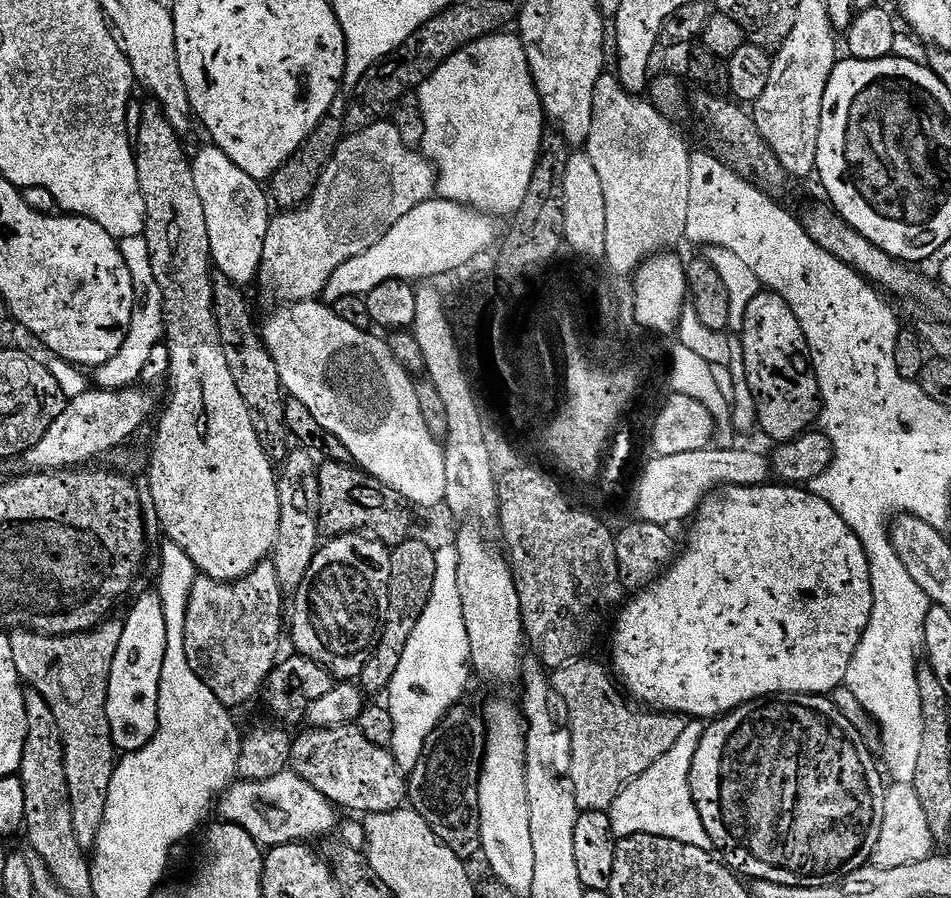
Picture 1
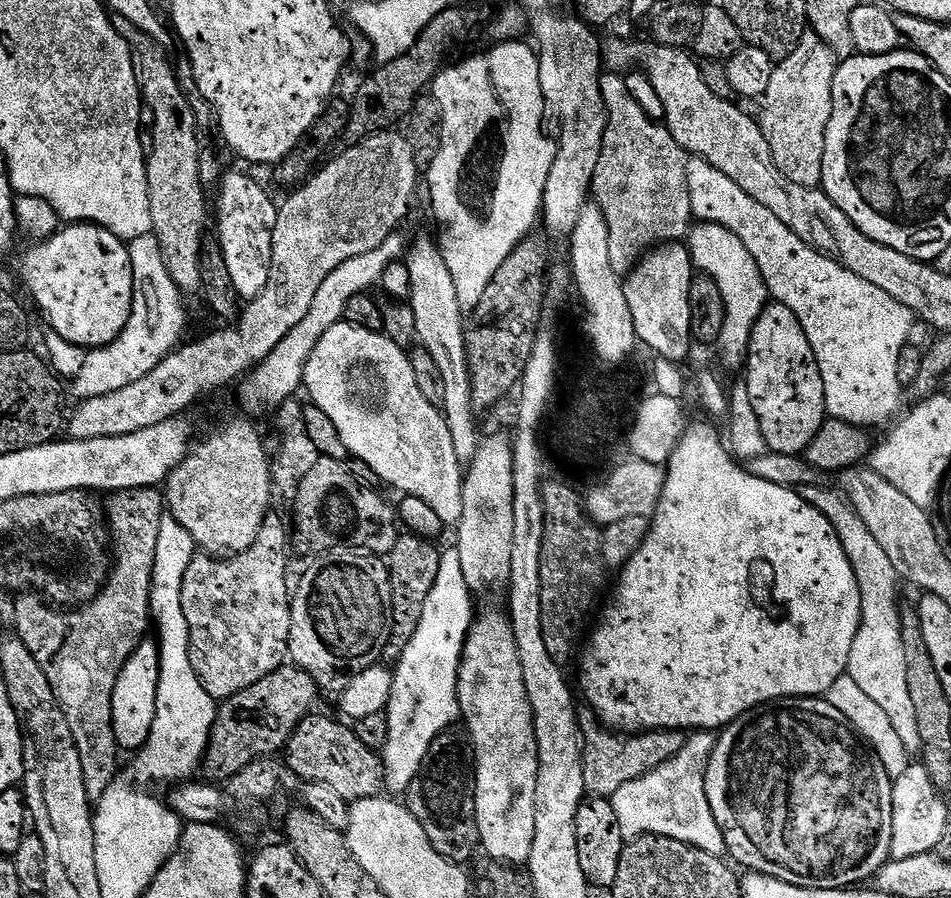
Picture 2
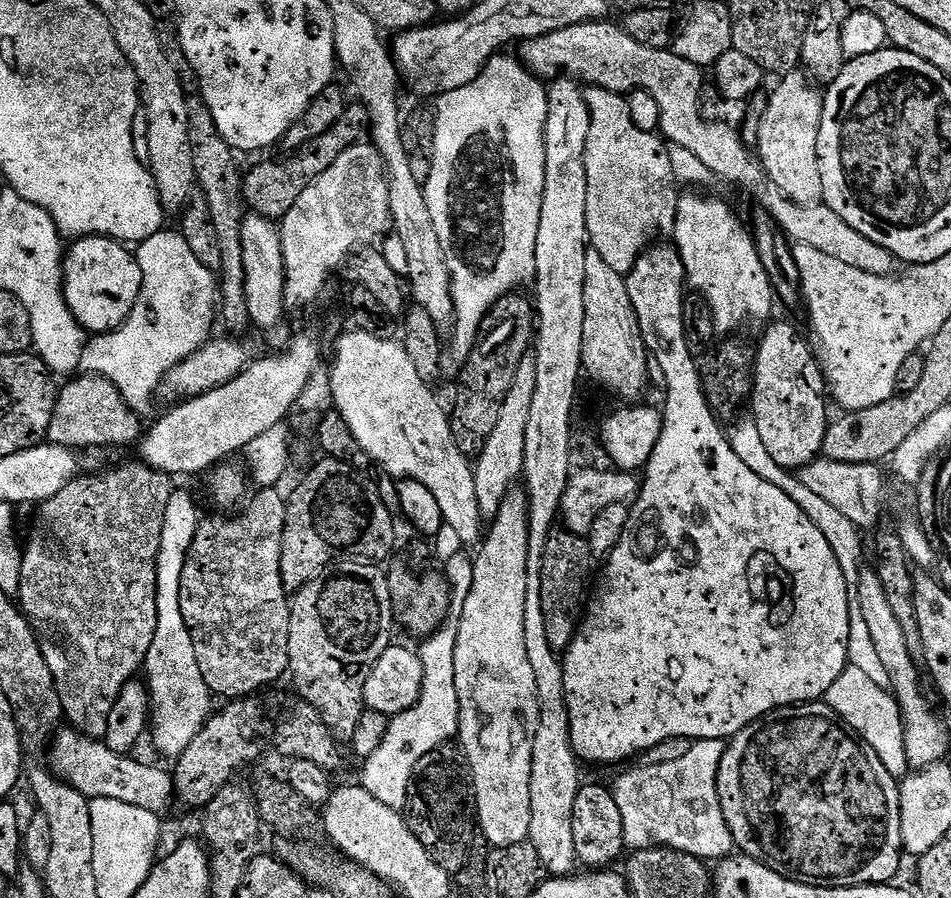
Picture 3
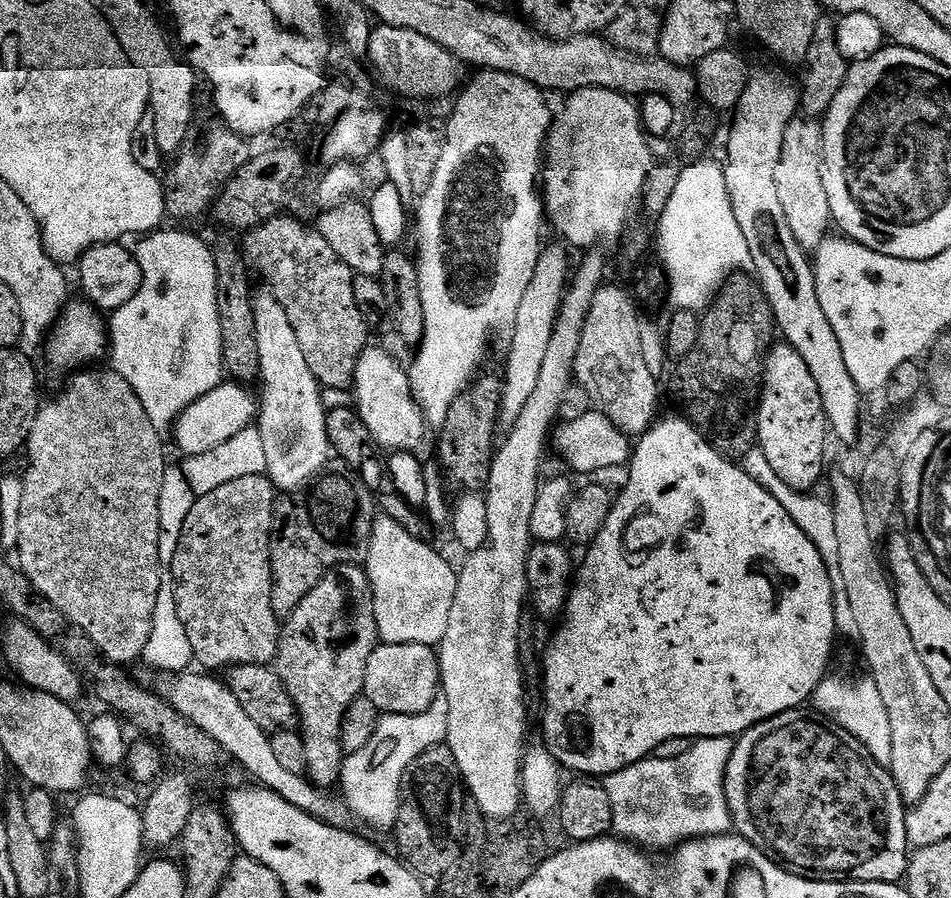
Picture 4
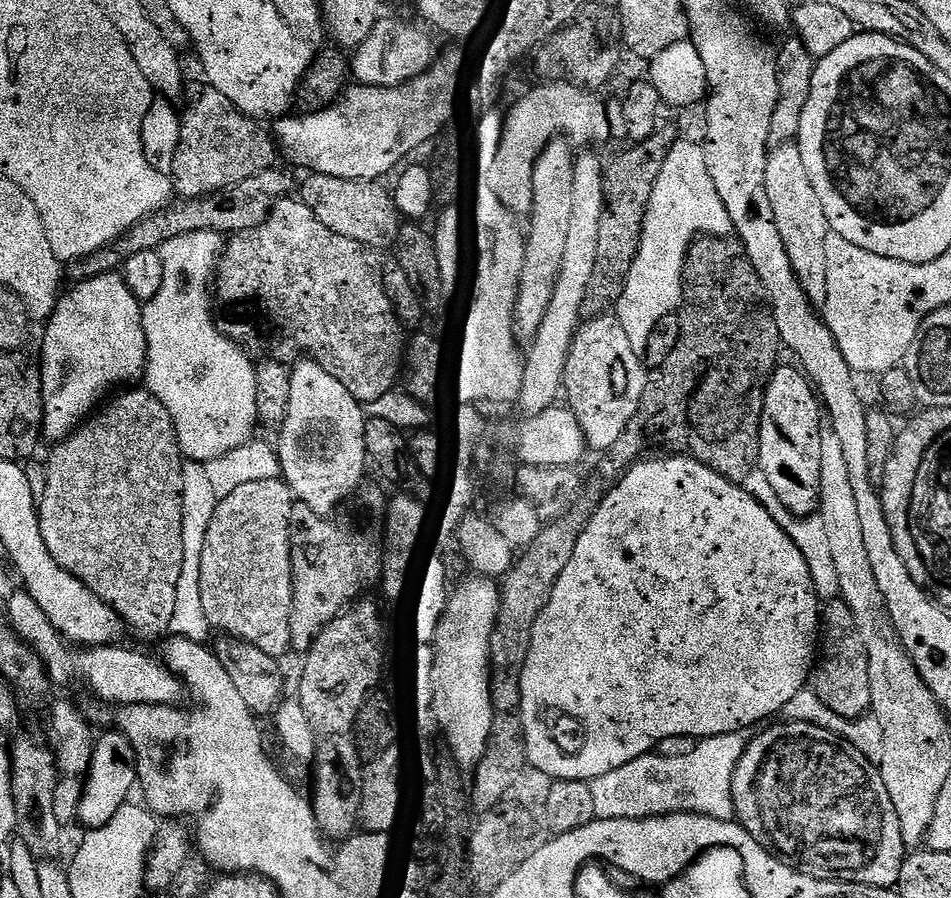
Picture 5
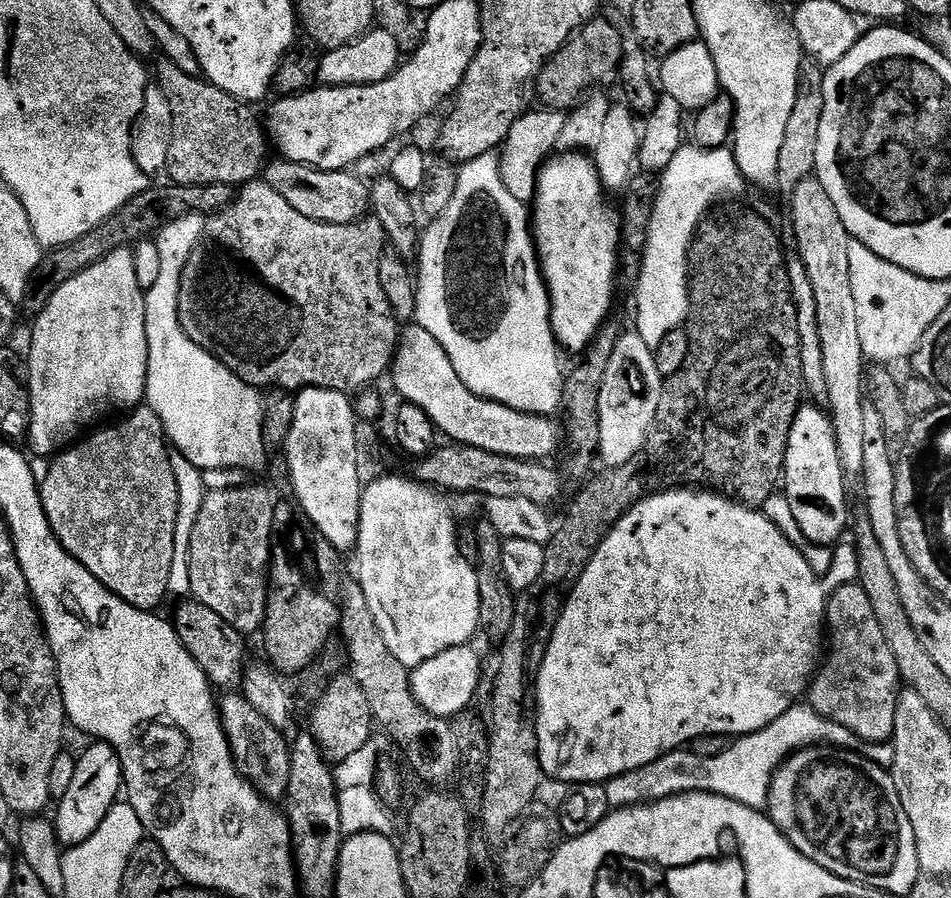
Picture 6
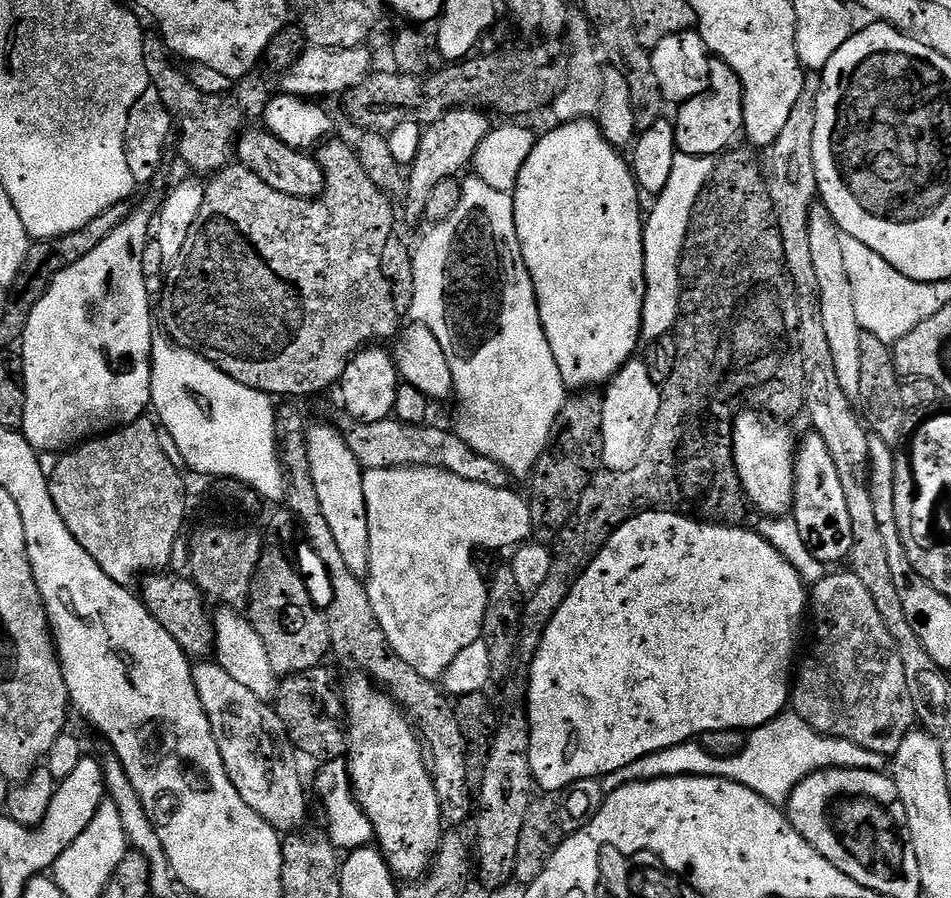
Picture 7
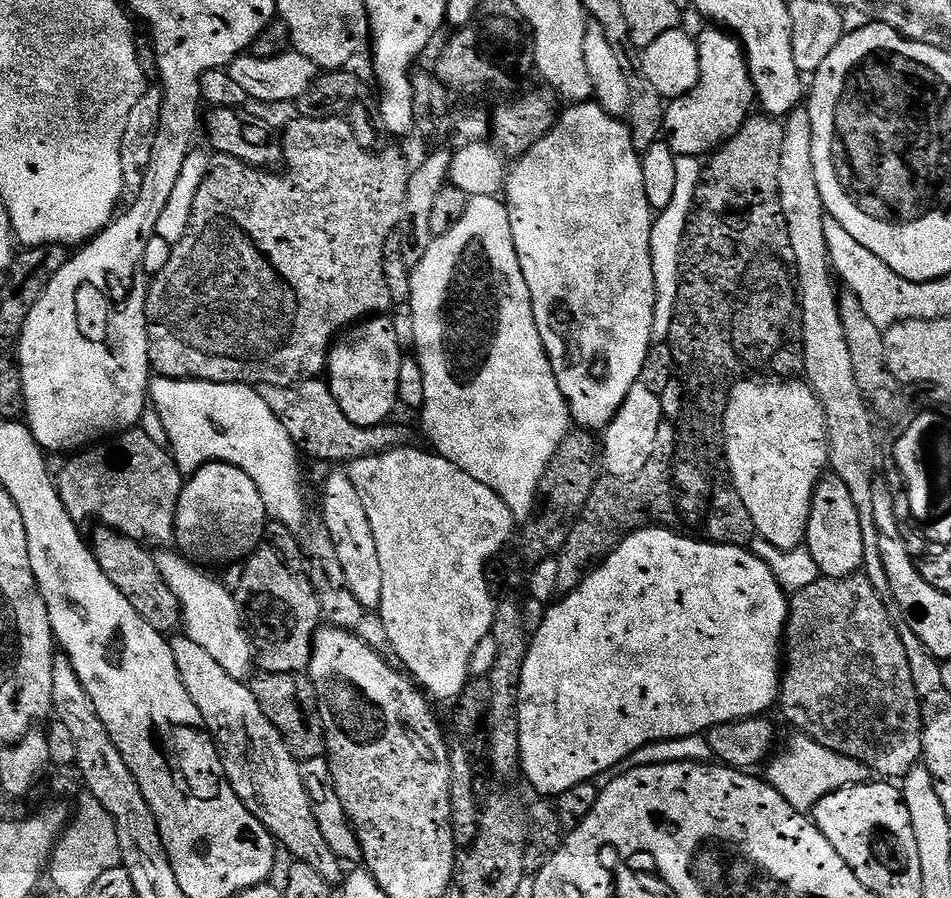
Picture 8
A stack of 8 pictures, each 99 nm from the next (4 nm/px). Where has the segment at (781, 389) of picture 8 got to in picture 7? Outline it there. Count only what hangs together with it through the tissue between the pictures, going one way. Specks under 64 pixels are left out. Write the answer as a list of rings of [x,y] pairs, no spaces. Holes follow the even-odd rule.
[[[744,410],[748,412],[742,413],[742,411],[735,417],[732,425],[732,457],[736,463],[736,473],[738,478],[742,482],[744,487],[744,494],[748,497],[748,503],[753,509],[756,508],[760,511],[761,517],[787,517],[791,513],[793,500],[795,498],[795,486],[796,486],[796,455],[798,453],[798,440],[797,437],[792,437],[792,432],[787,428],[787,423],[781,422],[779,419],[773,418],[771,415],[765,414],[760,410]]]

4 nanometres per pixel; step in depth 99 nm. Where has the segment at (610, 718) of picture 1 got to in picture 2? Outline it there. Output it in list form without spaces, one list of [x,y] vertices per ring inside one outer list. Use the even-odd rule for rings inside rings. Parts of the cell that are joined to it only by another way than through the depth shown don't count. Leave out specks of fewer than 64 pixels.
[[[595,712],[579,713],[584,738],[584,787],[592,796],[610,798],[626,782],[642,778],[650,770],[670,762],[682,750],[686,736],[680,730],[649,730],[639,734],[617,734],[600,723]]]

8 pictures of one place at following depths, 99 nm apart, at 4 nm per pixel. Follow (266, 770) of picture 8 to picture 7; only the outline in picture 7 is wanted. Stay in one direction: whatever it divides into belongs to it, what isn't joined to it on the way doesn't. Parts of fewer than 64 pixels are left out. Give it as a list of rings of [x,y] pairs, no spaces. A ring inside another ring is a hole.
[[[200,662],[192,669],[202,710],[210,718],[222,762],[234,790],[242,794],[242,802],[250,806],[271,828],[281,834],[292,834],[308,820],[308,796],[300,777],[298,752],[293,747],[282,718],[269,701],[246,690],[217,662]]]

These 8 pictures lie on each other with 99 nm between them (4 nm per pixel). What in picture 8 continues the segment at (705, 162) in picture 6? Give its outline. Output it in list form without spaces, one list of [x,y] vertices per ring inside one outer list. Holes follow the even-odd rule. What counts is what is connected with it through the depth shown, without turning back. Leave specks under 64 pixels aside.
[[[677,156],[675,165],[677,167],[676,196],[672,199],[670,210],[657,213],[657,216],[653,219],[650,238],[651,265],[654,267],[656,292],[652,337],[658,342],[667,339],[670,326],[673,324],[673,310],[676,308],[678,286],[680,285],[680,272],[676,268],[676,252],[679,248],[684,216],[686,216],[690,196],[692,196],[692,186],[696,182],[696,174],[698,174],[698,168],[696,168],[696,164],[693,164],[691,156]]]

